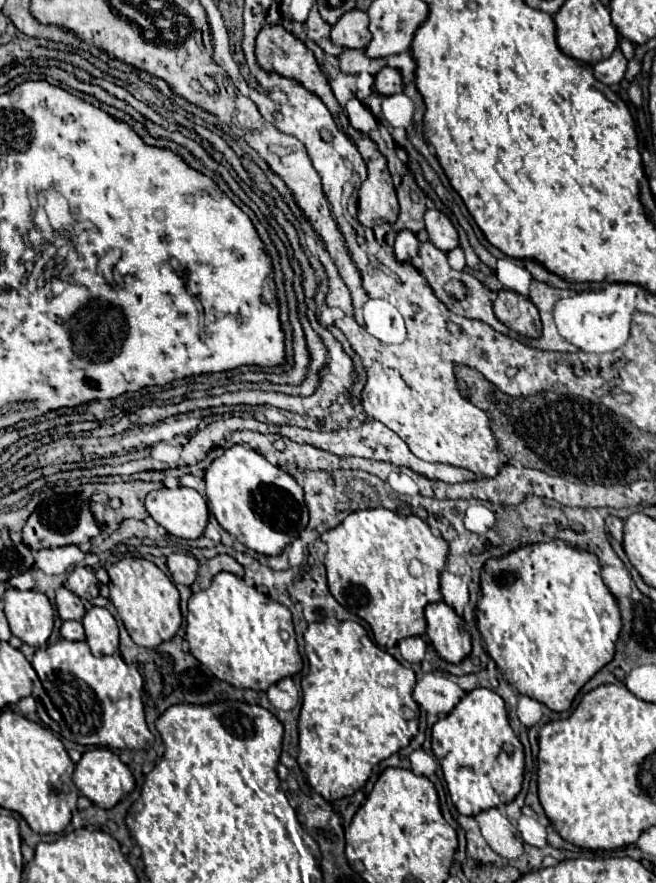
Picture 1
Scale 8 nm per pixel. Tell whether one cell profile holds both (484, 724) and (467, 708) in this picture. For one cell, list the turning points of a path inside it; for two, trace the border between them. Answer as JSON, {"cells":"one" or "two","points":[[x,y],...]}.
{"cells":"one","points":[[483,721]]}

